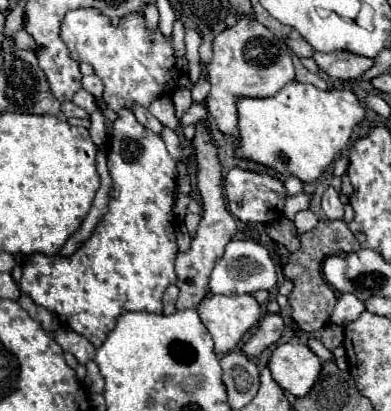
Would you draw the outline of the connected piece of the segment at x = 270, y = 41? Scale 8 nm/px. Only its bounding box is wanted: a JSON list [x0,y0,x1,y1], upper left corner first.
[206,17,294,135]

